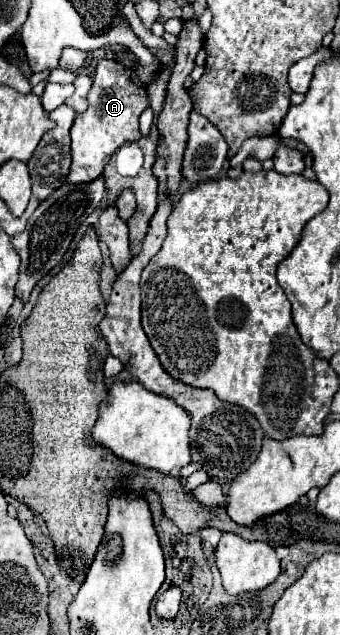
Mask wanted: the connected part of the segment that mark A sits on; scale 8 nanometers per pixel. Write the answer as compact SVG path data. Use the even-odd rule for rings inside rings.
M102 58L94 84L88 92L88 110L78 114L72 126L72 166L66 176L68 184L88 184L102 176L104 166L110 156L126 142L136 142L142 138L138 130L140 114L150 106L146 88L140 84L134 68L124 66L114 58Z

